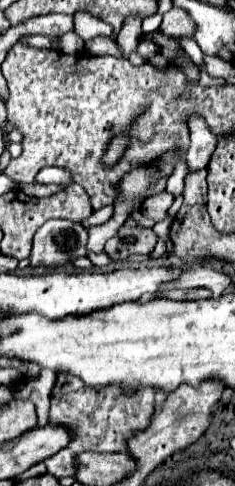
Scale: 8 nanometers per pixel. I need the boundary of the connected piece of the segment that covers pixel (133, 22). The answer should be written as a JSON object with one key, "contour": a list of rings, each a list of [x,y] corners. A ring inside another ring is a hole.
{"contour":[[[130,16],[122,22],[120,34],[118,34],[118,44],[120,50],[124,54],[124,58],[128,58],[128,54],[138,46],[138,36],[140,36],[140,24],[142,24],[142,16]]]}

